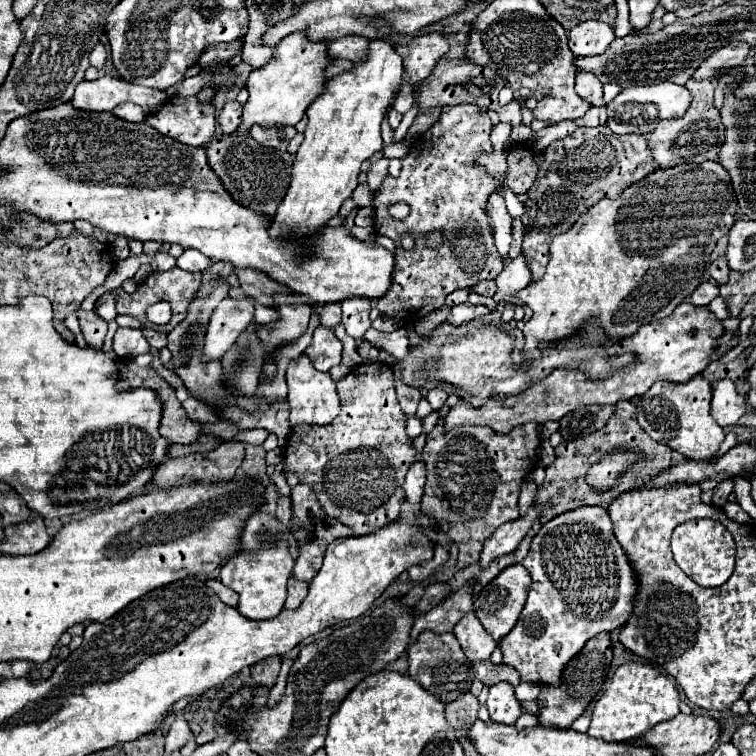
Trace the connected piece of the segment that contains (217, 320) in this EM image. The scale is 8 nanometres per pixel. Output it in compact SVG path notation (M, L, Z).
M226 297L214 309L204 345L204 359L220 359L246 329L246 325L254 319L254 297Z

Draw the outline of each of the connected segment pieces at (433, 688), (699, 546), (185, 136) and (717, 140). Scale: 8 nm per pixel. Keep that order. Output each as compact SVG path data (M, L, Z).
M424 631L418 637L418 641L408 647L408 665L410 665L408 675L414 681L418 681L426 691L430 691L436 699L442 699L442 703L450 703L468 693L474 679L470 663L452 633Z
M694 519L682 523L682 533L694 533L694 547L686 543L686 549L702 553L700 567L692 573L692 579L702 587L726 583L734 571L736 557L736 545L728 529L714 519Z
M196 95L172 97L164 103L162 111L148 115L146 121L166 137L192 147L202 147L214 135L216 109L212 101L202 103Z
M688 79L686 87L692 93L692 105L686 111L686 115L676 121L658 121L658 127L648 135L650 157L658 163L660 169L668 169L682 163L718 161L718 153L722 147L722 121L720 113L712 105L714 83Z

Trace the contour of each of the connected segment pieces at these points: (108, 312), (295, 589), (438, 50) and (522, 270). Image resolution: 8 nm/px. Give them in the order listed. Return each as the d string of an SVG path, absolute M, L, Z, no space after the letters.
M106 291L98 301L96 301L96 309L98 315L102 315L102 319L112 321L116 317L116 297L114 291Z
M290 577L290 581L288 581L288 599L284 603L284 609L296 609L304 601L306 595L308 595L308 583L296 581L296 579Z
M428 33L416 37L408 45L396 45L398 55L404 59L404 83L420 83L430 75L430 67L448 51L448 43L438 33Z
M518 255L516 259L508 261L502 269L502 273L494 279L496 281L496 293L492 295L492 299L498 303L498 301L504 301L504 297L512 295L512 293L518 293L522 291L532 279L530 279L530 271L526 267L526 261L524 261L524 255Z

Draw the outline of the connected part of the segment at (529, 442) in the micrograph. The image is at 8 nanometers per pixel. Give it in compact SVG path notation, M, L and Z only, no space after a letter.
M448 405L438 409L440 419L432 433L426 437L422 461L426 461L428 481L422 497L422 513L432 515L440 529L458 545L458 567L476 563L482 553L484 541L506 521L520 517L518 493L522 483L522 471L526 475L538 461L538 425L524 423L510 433L496 433L490 427L472 429L444 429L444 417L450 411Z

